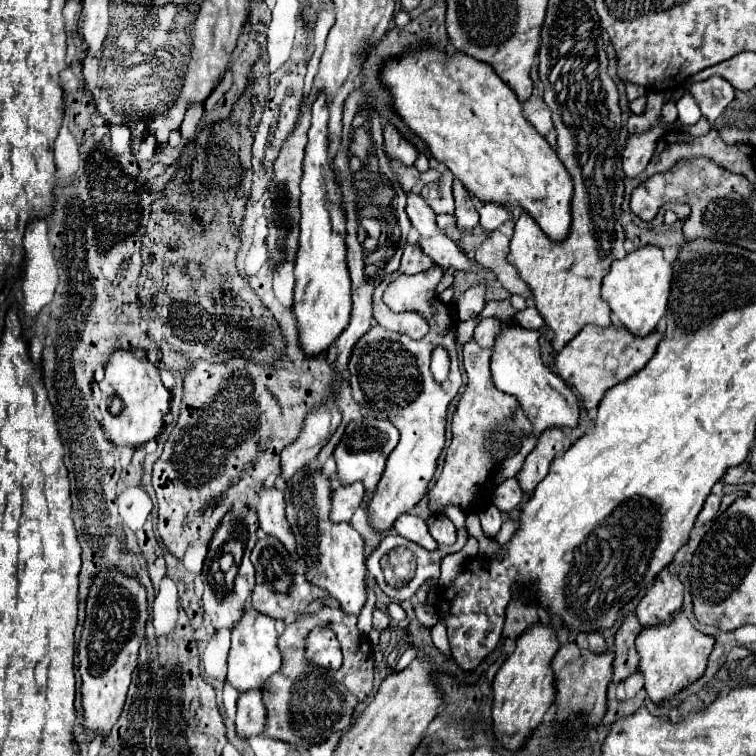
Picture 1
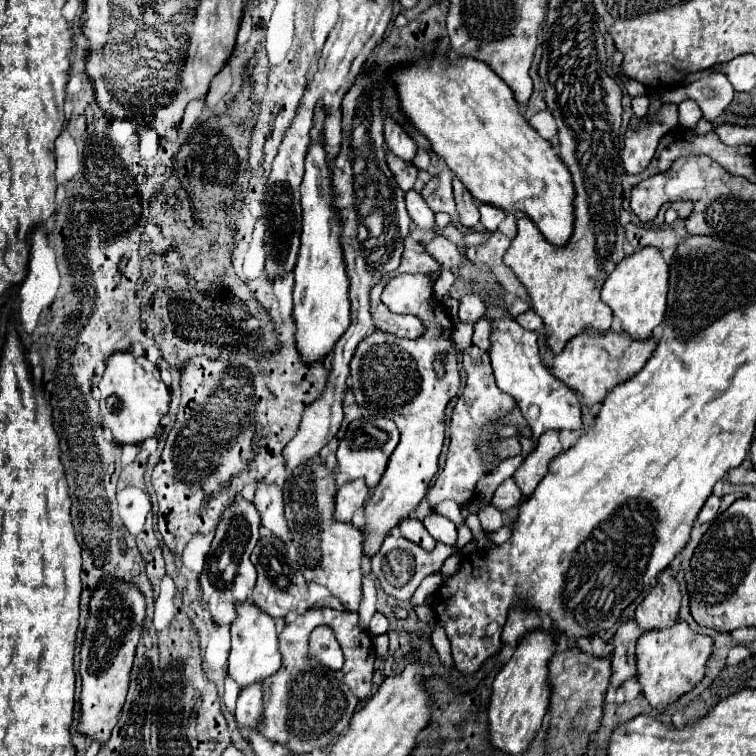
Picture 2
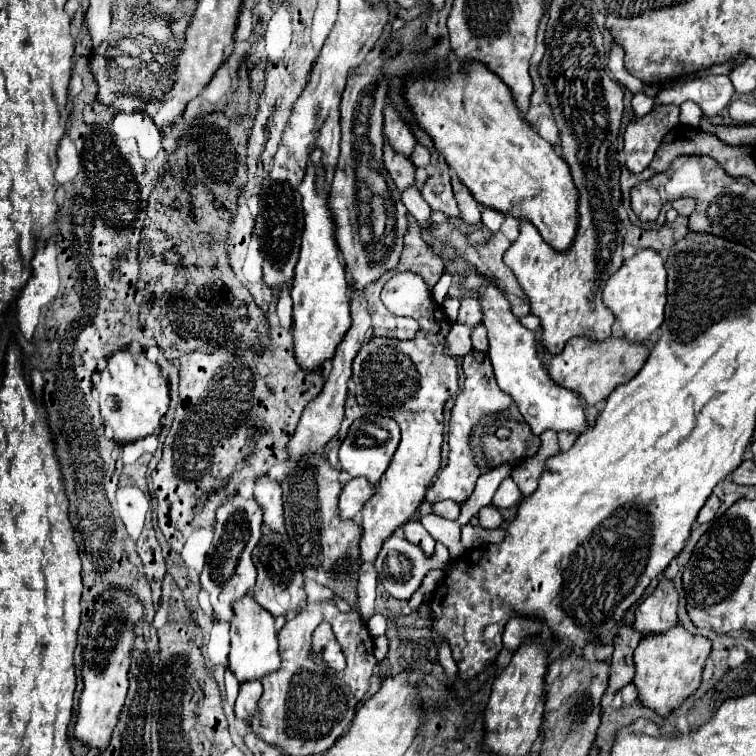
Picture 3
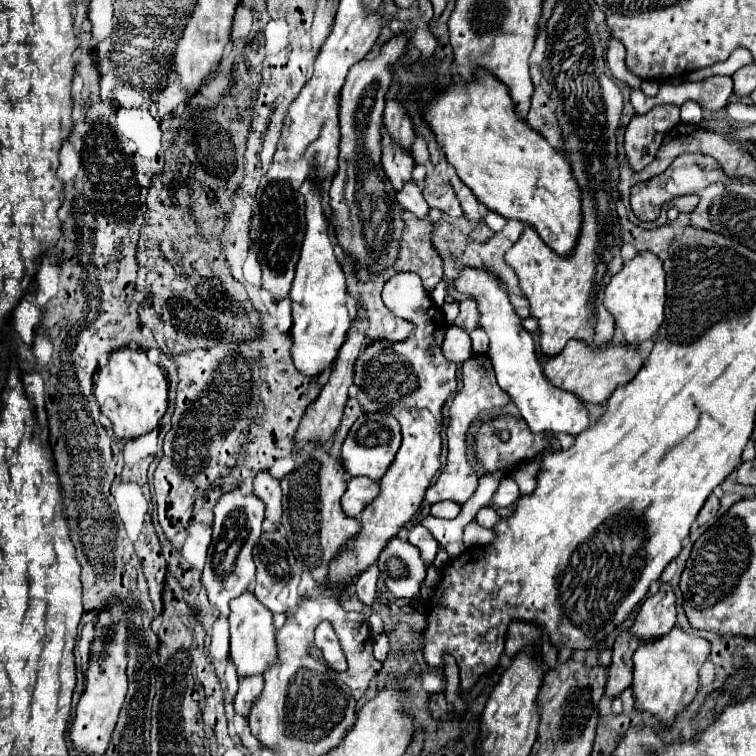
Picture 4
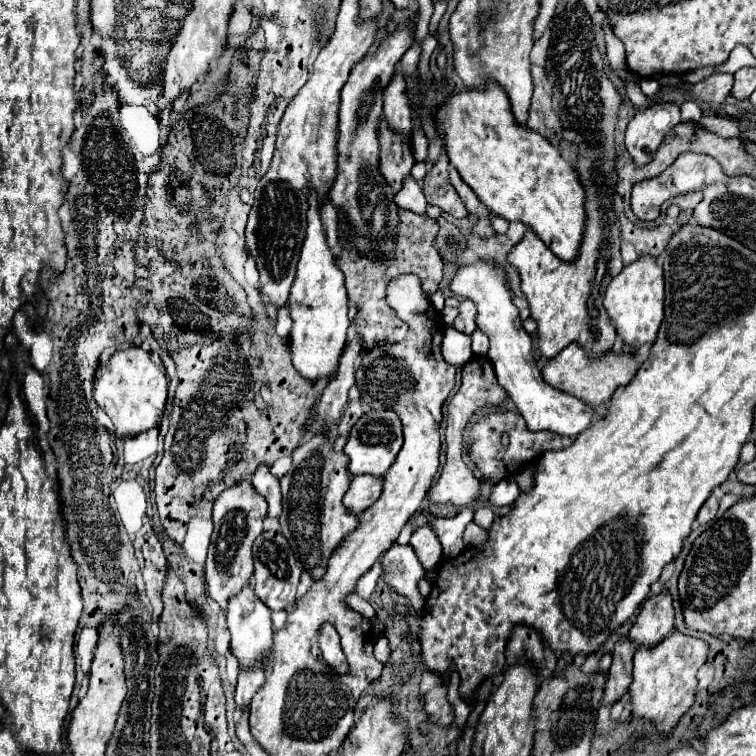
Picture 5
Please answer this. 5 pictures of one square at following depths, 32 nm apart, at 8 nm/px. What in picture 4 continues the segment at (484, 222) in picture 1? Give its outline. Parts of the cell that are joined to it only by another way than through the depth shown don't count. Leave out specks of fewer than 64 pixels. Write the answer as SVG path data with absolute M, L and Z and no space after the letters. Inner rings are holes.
M488 210L488 214L486 214L482 220L484 220L486 226L488 226L490 230L494 230L494 232L500 232L502 226L506 224L506 218L500 216L500 214L496 214L496 212L492 212L492 210Z

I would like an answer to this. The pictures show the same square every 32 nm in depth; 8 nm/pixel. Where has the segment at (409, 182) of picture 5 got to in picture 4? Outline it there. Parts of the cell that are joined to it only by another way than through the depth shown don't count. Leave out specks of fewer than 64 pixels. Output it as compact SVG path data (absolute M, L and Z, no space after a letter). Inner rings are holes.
M408 182L400 192L398 192L398 202L412 214L416 214L416 218L428 218L428 212L430 212L430 206L426 204L424 196L422 196L422 190L414 184L414 182Z

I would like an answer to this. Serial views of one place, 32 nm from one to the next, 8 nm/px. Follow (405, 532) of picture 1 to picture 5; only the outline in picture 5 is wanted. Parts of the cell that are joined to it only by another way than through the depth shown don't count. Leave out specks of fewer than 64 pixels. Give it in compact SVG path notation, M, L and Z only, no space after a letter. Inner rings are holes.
M428 526L416 528L412 532L412 536L410 536L410 544L416 548L416 554L418 554L422 566L426 570L430 570L430 568L436 566L436 560L442 554L442 546L440 546L436 534Z

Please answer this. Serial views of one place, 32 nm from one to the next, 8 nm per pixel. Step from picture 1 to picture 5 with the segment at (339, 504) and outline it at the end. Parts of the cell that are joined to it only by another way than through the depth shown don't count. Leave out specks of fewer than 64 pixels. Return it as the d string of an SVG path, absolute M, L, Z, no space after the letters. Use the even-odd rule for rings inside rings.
M368 474L366 476L354 476L342 502L348 508L348 512L358 516L372 502L378 500L380 492L382 492L382 478L374 478L374 476L368 476Z

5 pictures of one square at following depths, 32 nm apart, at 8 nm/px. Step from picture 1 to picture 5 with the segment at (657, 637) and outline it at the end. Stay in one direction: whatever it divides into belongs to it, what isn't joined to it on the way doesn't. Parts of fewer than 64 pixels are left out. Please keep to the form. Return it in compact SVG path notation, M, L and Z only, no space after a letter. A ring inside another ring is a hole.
M674 630L670 636L652 648L638 648L634 654L634 682L630 684L634 716L656 722L658 732L670 734L680 716L692 706L698 678L698 668L706 662L708 644L700 638L686 636Z

